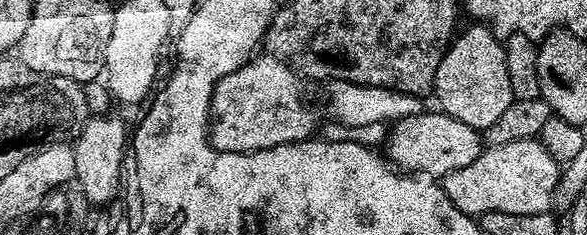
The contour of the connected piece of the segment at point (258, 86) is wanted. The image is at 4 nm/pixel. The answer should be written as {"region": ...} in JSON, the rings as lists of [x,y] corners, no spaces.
{"region":[[[256,55],[222,77],[211,96],[209,140],[213,148],[222,153],[256,153],[308,140],[314,134],[315,109],[307,102],[299,77],[291,66],[270,55]]]}

